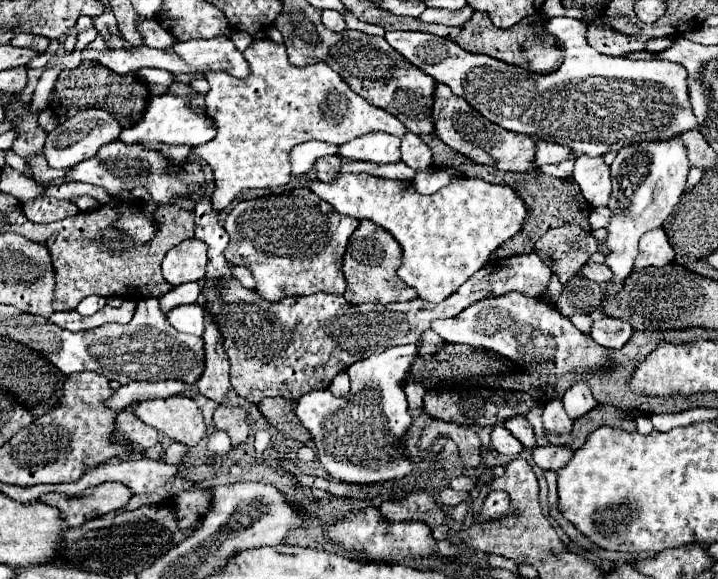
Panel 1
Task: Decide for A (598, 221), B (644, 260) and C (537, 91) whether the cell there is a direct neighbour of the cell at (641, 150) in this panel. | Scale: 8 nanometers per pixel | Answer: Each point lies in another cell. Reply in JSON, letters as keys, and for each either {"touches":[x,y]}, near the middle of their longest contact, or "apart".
{"A":{"touches":[611,216]},"B":{"touches":[637,243]},"C":{"touches":[647,141]}}

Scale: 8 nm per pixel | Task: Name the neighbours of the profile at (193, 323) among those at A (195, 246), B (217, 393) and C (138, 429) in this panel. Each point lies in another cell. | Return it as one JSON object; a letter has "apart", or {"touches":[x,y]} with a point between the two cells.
{"A":"apart","B":{"touches":[203,322]},"C":"apart"}

